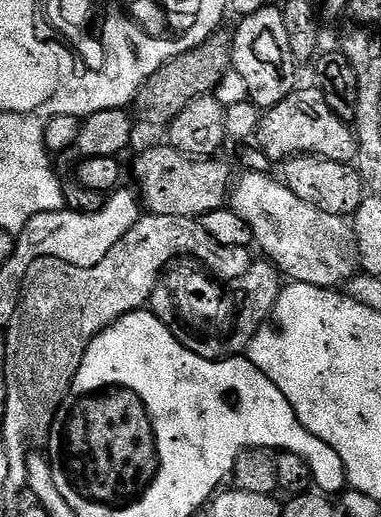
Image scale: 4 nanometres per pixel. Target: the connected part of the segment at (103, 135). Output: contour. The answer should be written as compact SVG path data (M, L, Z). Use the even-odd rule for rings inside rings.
M108 109L107 111L95 111L88 114L82 120L79 135L66 152L58 154L55 159L55 168L61 181L61 190L64 193L64 201L68 208L76 213L94 213L105 206L106 196L99 192L83 188L76 177L76 168L82 161L92 157L117 157L133 141L133 121L128 117L125 109Z

